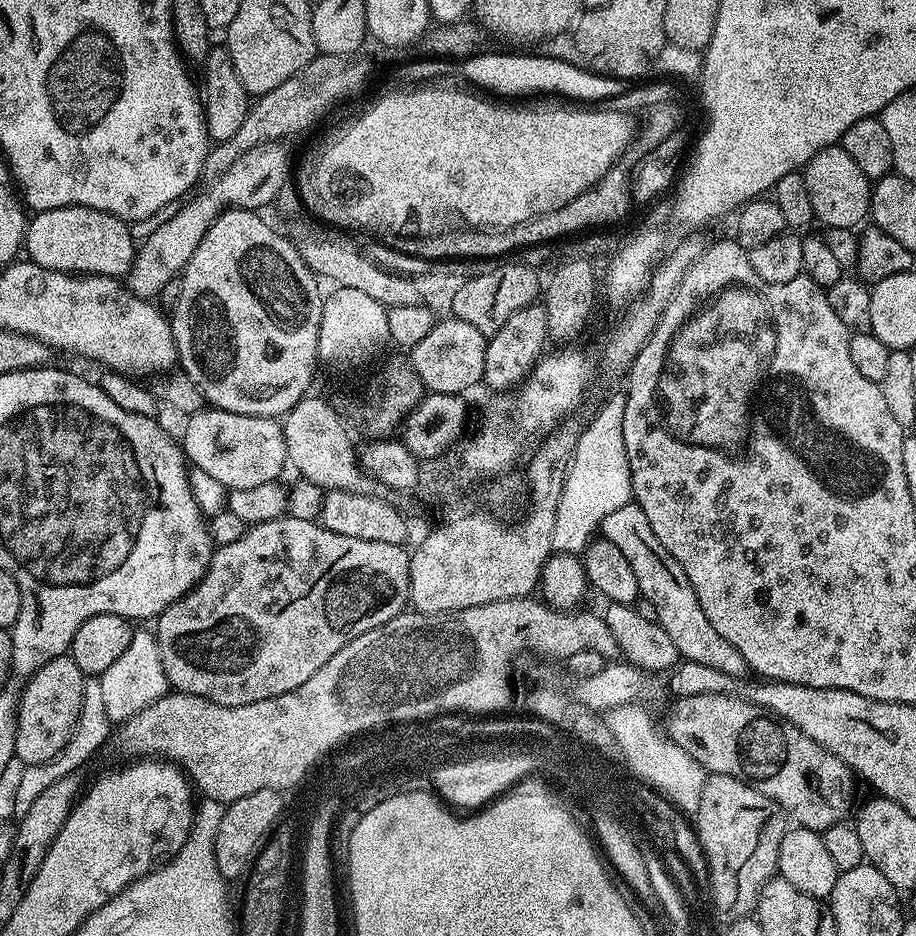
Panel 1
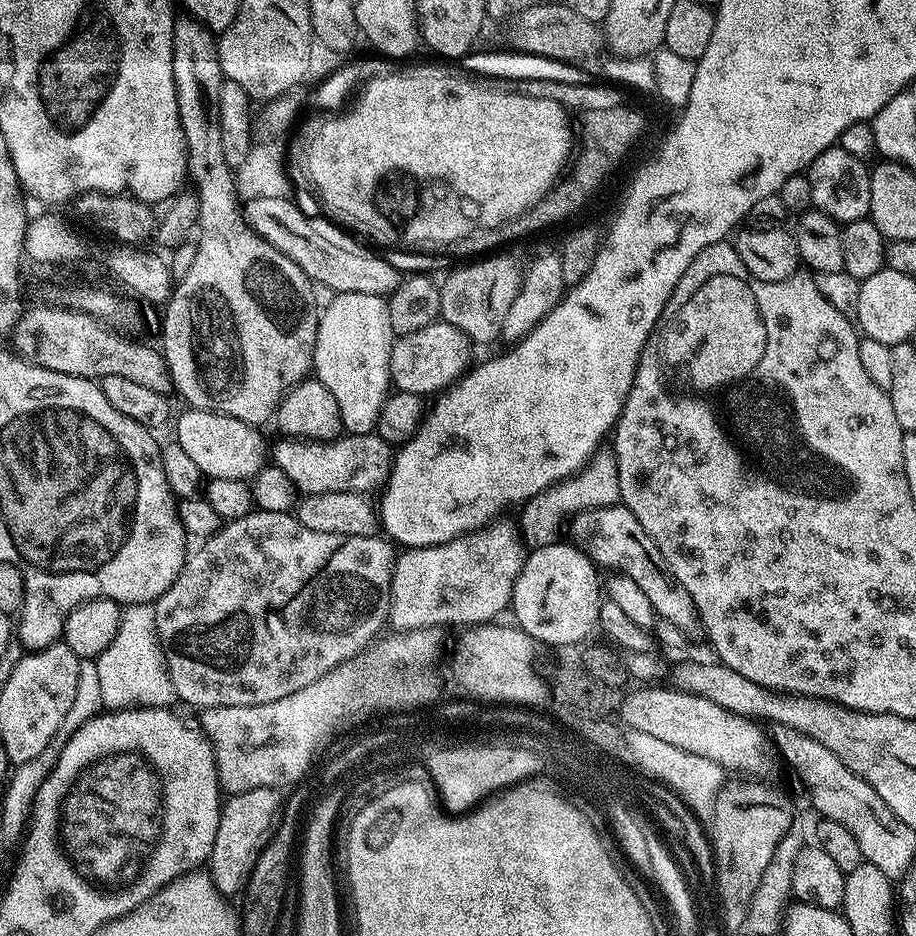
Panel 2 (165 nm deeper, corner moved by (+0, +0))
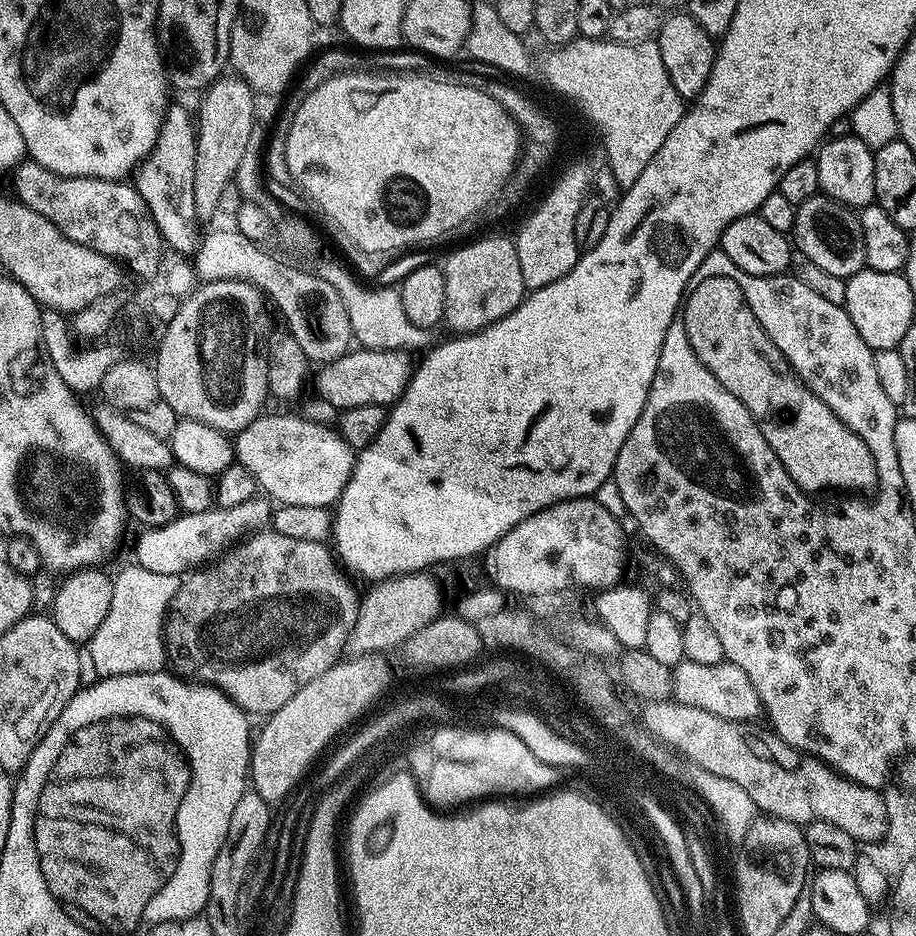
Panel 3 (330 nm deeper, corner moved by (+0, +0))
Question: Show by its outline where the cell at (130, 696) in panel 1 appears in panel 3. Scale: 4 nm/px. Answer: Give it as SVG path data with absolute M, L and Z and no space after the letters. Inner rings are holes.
M139 566L115 573L110 611L86 644L90 658L94 658L97 677L165 671L164 617L168 615L168 603L174 598L180 581L179 575L156 574Z

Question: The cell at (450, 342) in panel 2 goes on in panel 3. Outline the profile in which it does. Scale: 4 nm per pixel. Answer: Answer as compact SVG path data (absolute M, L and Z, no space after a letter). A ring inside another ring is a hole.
M361 347L358 352L349 350L343 356L323 365L316 376L319 399L330 402L337 410L383 404L391 406L406 390L414 371L414 360L401 349L370 349Z

